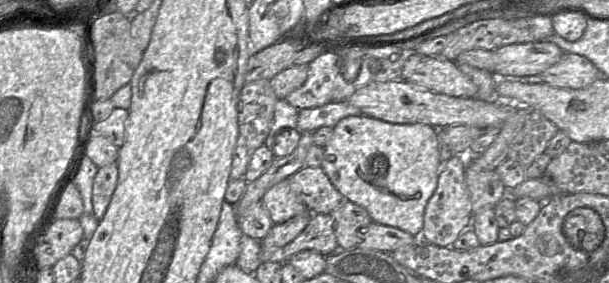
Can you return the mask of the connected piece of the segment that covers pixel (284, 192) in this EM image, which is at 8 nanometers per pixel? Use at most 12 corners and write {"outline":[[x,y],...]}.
{"outline":[[288,179],[272,186],[262,203],[273,224],[311,213]]}

